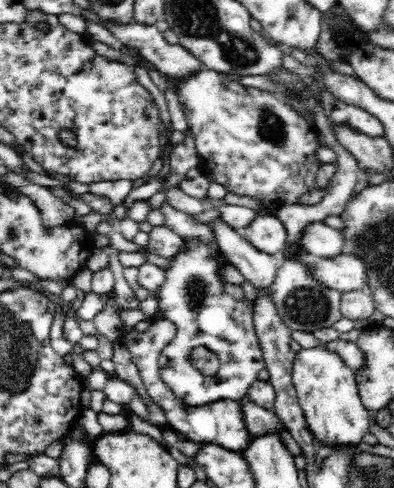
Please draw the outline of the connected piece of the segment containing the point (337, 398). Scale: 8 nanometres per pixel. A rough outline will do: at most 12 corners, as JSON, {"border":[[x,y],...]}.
{"border":[[320,343],[295,355],[307,427],[329,449],[370,433],[354,371]]}

